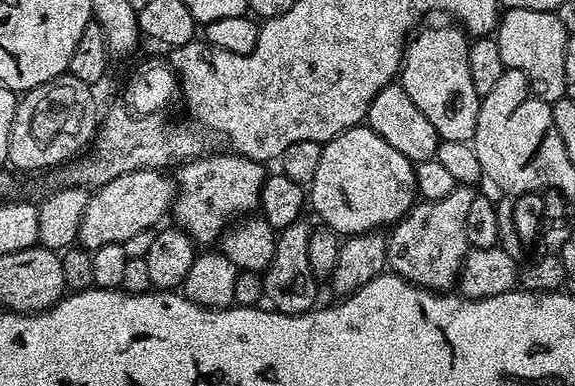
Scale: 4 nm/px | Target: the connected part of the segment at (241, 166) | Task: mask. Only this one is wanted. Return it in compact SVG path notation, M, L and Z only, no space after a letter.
M219 151L212 157L200 155L184 160L173 180L177 186L173 202L174 224L190 235L199 247L211 247L222 238L229 223L240 215L251 215L259 208L259 188L263 186L265 165L238 153Z

